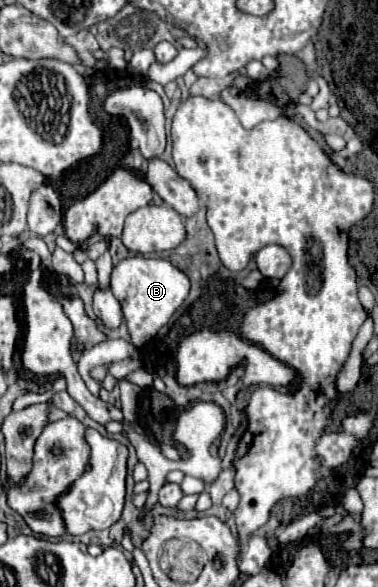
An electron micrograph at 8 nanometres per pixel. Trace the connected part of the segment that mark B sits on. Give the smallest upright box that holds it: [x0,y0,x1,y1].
[111,256,189,348]

